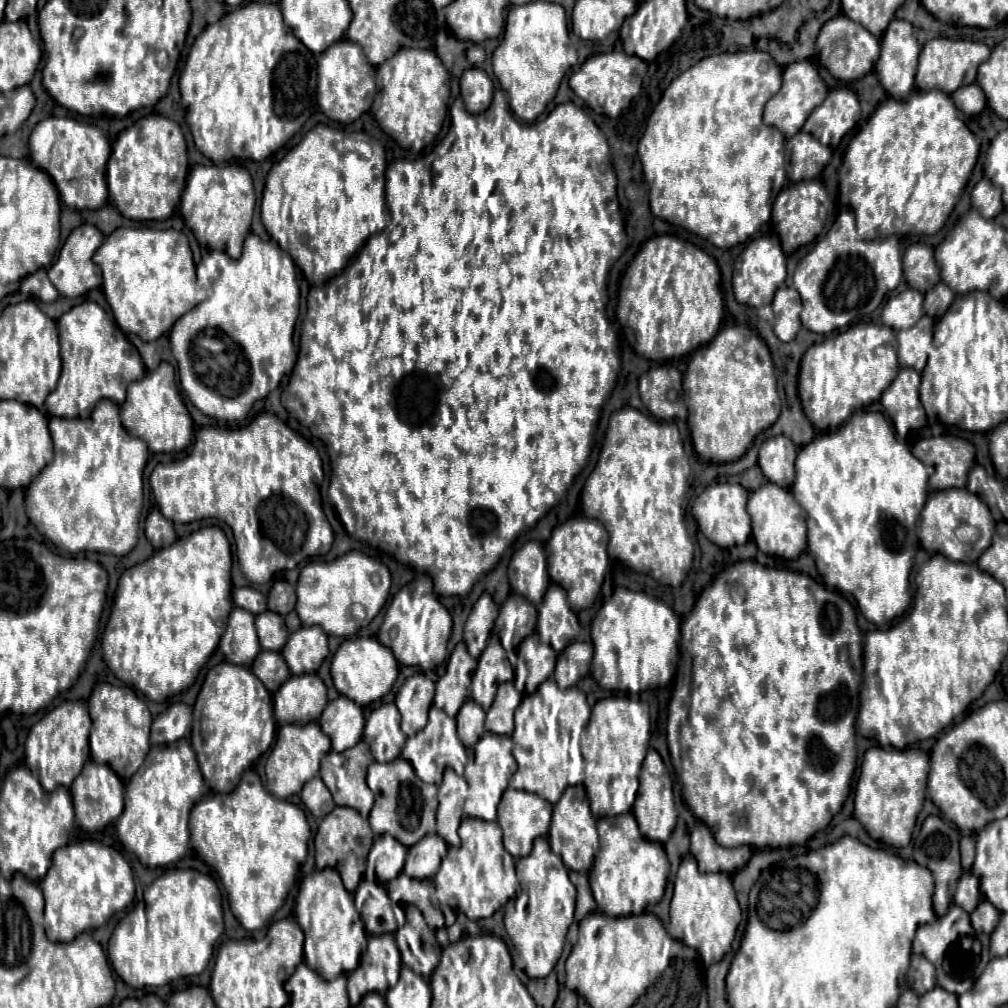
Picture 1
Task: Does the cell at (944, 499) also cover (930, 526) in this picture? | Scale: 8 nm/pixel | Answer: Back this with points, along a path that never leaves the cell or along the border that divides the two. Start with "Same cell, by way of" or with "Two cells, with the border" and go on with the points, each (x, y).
Same cell, by way of (930, 521)

